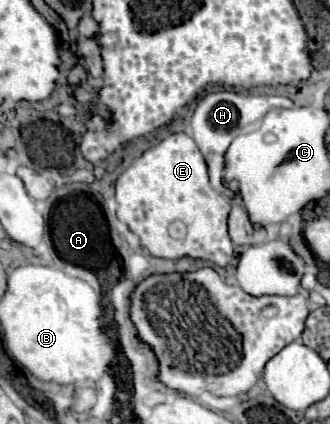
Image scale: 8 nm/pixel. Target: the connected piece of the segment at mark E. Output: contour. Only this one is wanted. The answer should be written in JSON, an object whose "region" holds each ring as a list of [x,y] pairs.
{"region":[[[175,133],[145,151],[117,179],[117,219],[125,223],[153,257],[195,257],[227,267],[233,243],[227,233],[229,201],[209,185],[207,165],[195,141]]]}

